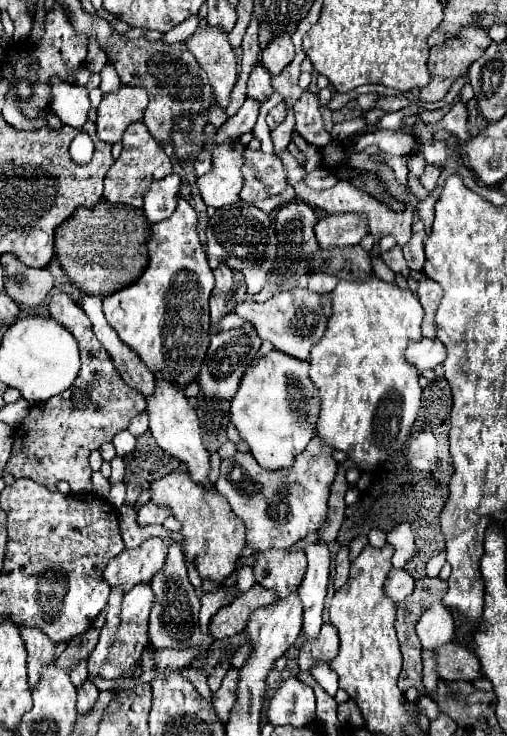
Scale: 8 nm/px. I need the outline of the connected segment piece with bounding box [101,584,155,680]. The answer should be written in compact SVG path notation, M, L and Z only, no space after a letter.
M139 584L139 586L133 586L125 598L123 598L123 606L121 606L121 626L119 626L119 632L117 632L117 638L109 650L109 656L107 656L107 662L105 666L101 668L101 678L107 678L107 680L113 680L113 678L119 678L125 670L129 670L143 654L143 650L149 646L149 636L147 636L147 624L149 624L149 612L151 612L151 606L155 602L155 594L151 590L149 584Z

